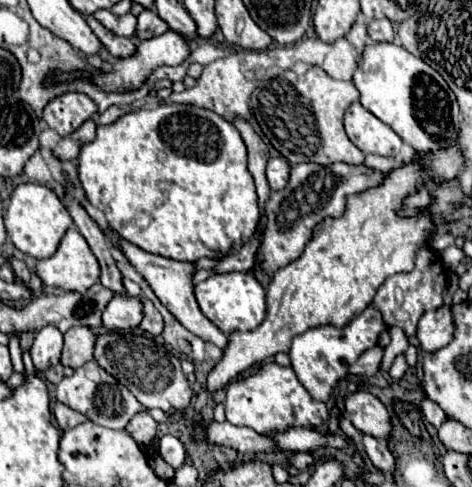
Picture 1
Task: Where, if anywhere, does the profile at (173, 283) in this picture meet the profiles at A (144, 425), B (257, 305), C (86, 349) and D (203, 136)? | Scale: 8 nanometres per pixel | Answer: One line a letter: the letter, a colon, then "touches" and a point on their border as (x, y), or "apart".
A: apart
B: touches (205, 315)
C: apart
D: touches (148, 251)

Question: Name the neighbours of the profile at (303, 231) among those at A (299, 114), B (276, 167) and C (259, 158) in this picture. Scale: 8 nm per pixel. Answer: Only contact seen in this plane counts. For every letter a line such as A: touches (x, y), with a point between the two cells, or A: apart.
A: touches (328, 164)
B: touches (283, 187)
C: touches (263, 208)

